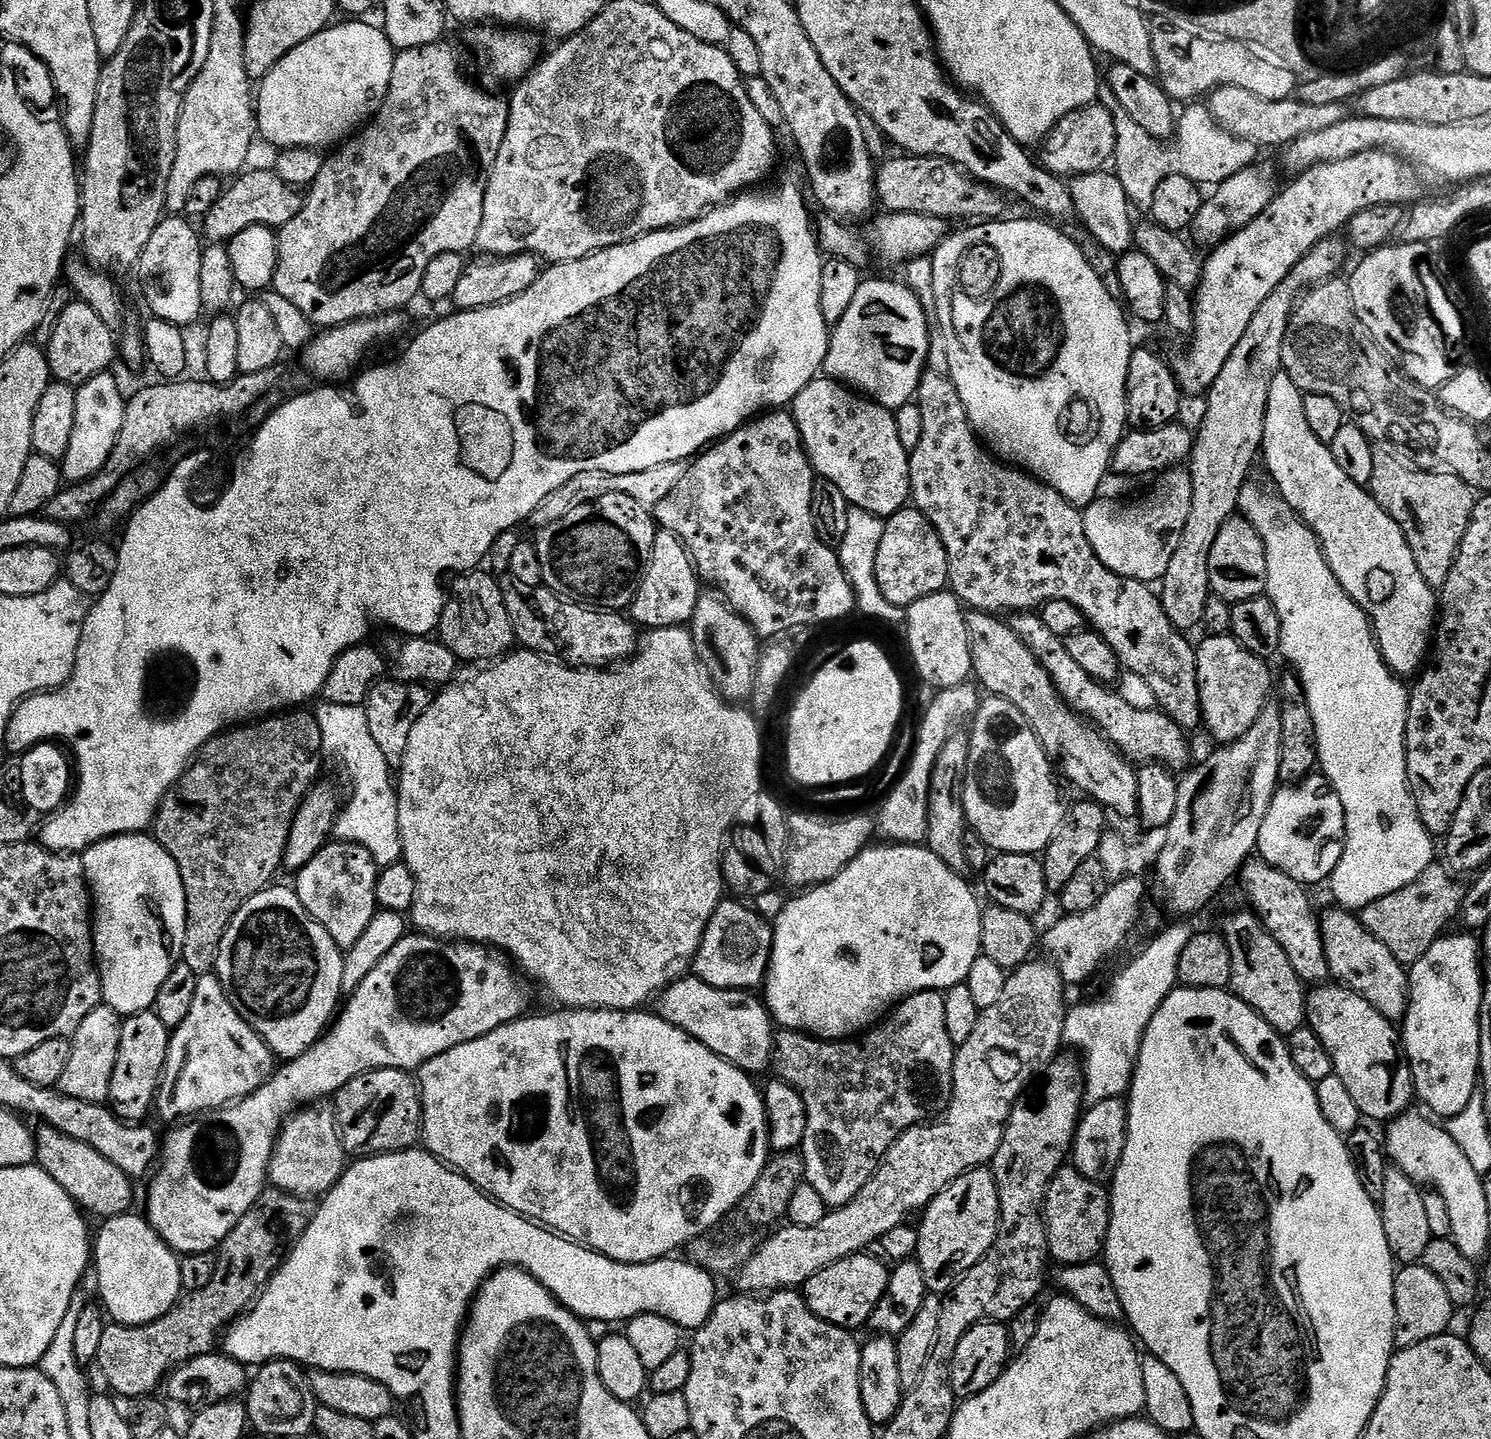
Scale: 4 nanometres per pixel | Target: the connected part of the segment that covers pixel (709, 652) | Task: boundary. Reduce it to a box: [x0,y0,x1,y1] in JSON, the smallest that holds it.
[690,590,762,702]

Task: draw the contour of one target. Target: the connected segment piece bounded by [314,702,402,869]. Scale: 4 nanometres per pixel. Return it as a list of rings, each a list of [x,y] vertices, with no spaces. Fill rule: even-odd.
[[[321,703],[314,715],[322,730],[322,746],[324,756],[333,756],[346,771],[352,775],[352,801],[343,805],[336,817],[334,836],[336,840],[349,840],[352,844],[361,844],[370,850],[377,869],[391,864],[399,864],[402,860],[402,838],[398,830],[398,802],[394,776],[390,773],[390,765],[378,750],[378,742],[370,734],[368,719],[360,706],[338,706]]]

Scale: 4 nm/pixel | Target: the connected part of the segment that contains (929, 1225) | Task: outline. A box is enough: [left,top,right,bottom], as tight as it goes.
[914,1167,1000,1294]

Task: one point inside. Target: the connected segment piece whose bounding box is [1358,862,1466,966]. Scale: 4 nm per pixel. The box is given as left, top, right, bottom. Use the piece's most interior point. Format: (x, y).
(1408, 922)

